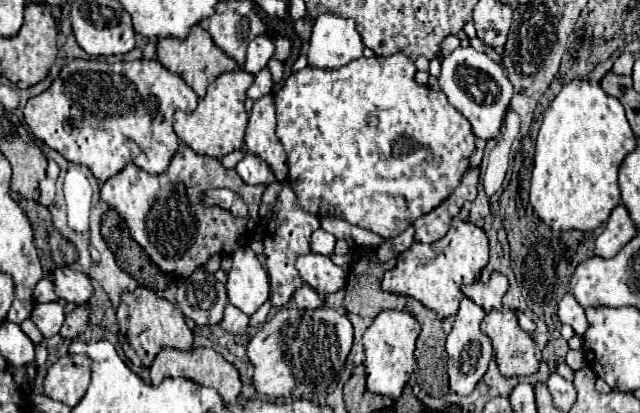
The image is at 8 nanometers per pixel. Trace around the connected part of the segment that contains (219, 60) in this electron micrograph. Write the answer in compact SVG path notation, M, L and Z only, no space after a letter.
M200 25L192 27L190 35L184 41L178 41L174 37L164 37L160 39L160 45L156 45L156 59L174 75L182 77L186 81L188 87L194 89L194 93L198 97L206 95L206 87L208 83L212 83L218 75L226 73L226 71L236 71L236 61L226 57L212 41L210 33L206 33Z

